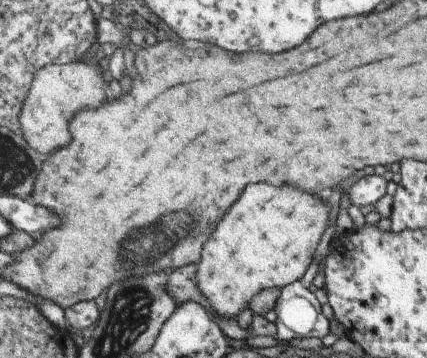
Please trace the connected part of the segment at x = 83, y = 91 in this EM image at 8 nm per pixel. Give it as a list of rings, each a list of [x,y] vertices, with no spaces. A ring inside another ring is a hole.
[[[101,60],[98,64],[90,65],[85,62],[46,65],[40,69],[32,81],[30,93],[22,105],[18,119],[21,122],[22,135],[28,145],[44,155],[56,151],[58,147],[70,141],[68,121],[80,107],[98,107],[104,103],[104,79],[100,73]]]

